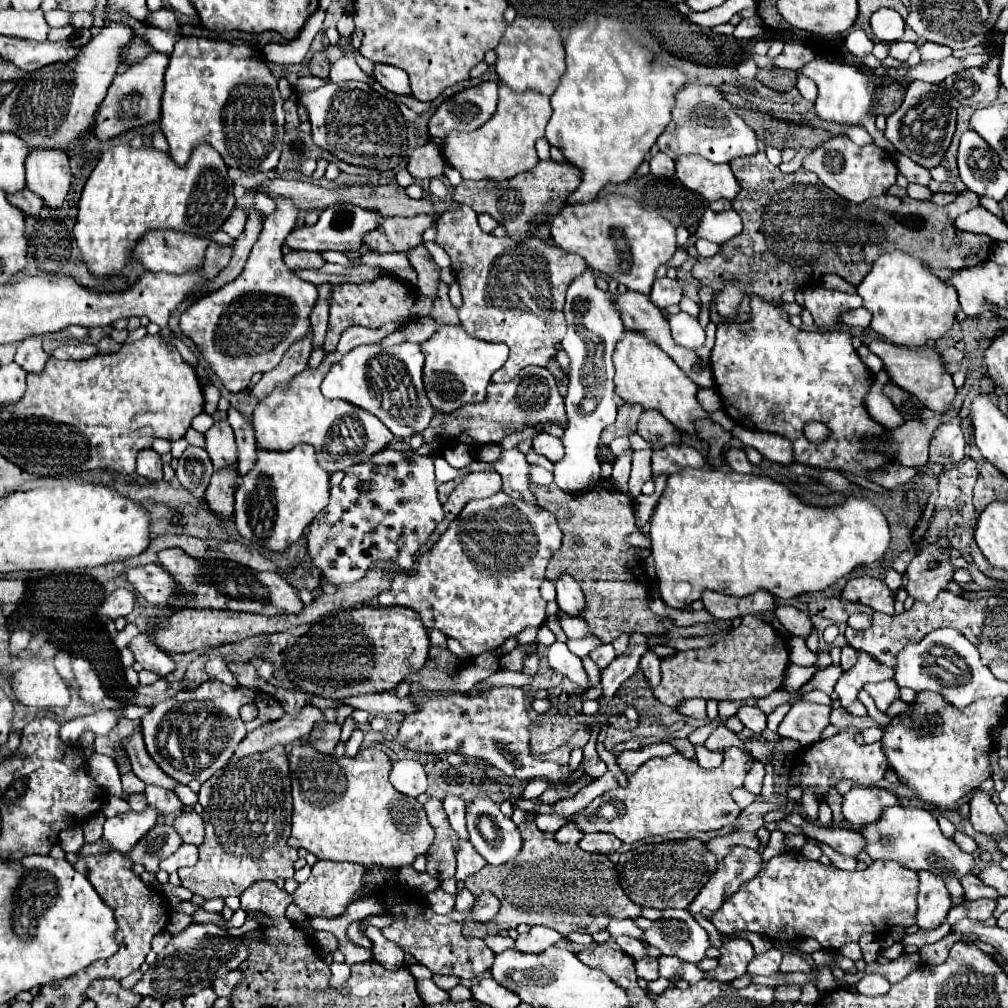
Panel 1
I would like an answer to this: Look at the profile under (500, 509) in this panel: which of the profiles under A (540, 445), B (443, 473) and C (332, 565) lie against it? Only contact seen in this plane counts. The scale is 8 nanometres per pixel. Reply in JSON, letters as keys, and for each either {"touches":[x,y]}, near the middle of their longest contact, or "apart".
{"A":"apart","B":"apart","C":{"touches":[413,569]}}

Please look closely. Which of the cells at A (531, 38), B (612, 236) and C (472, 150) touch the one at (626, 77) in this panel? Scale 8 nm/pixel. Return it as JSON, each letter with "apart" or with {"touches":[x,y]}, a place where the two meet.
{"A":{"touches":[565,65]},"B":{"touches":[580,204]},"C":{"touches":[550,116]}}

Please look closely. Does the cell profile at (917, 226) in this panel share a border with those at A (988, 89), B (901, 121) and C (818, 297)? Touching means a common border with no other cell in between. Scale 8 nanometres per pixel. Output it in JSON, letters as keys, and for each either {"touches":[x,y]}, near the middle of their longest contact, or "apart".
{"A":"apart","B":"apart","C":{"touches":[810,288]}}

